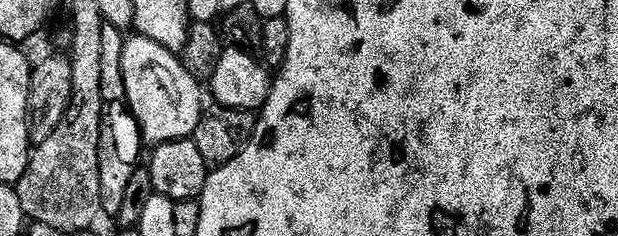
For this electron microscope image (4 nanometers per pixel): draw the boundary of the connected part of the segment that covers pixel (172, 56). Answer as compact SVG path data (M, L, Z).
M141 34L132 36L124 42L121 53L125 102L139 122L144 144L156 148L169 141L192 138L205 110L200 80L188 73L176 52L157 45L157 41L149 41Z

